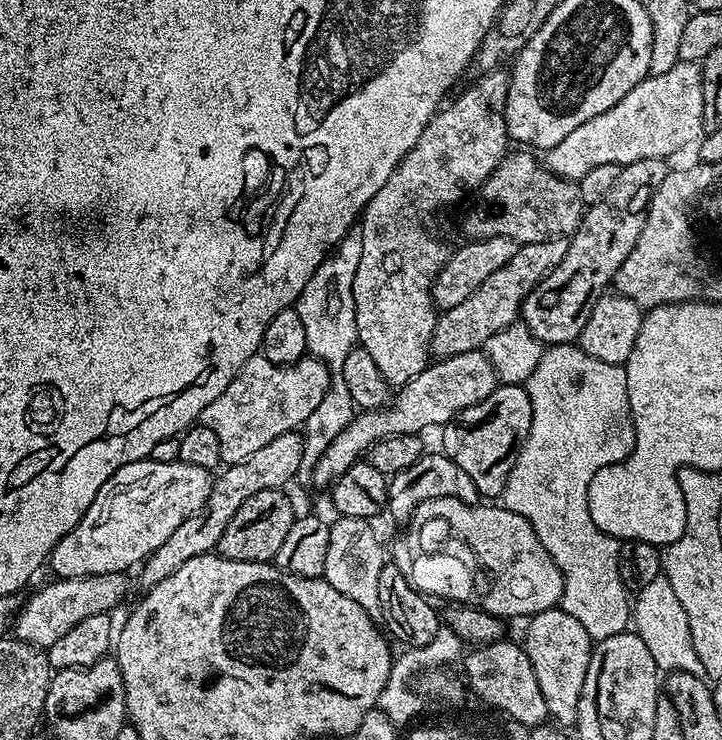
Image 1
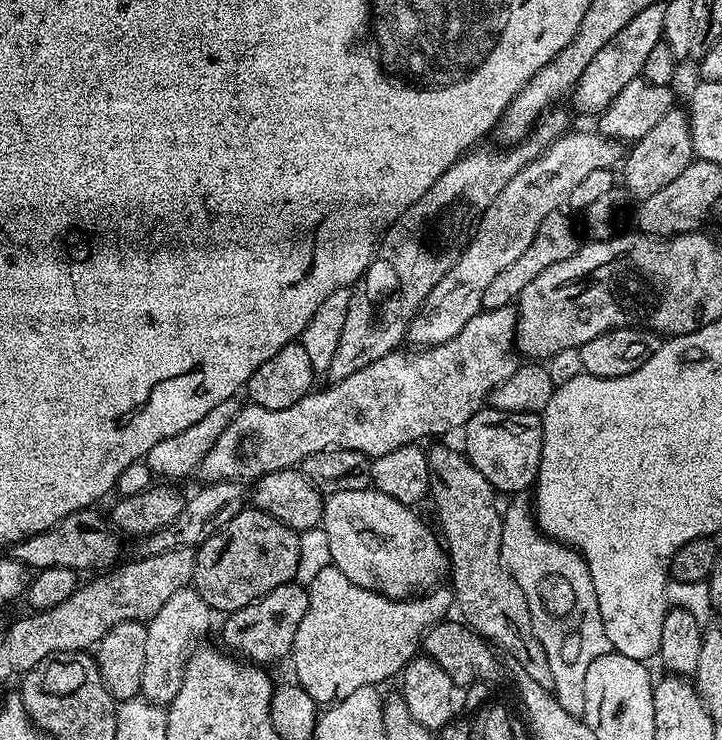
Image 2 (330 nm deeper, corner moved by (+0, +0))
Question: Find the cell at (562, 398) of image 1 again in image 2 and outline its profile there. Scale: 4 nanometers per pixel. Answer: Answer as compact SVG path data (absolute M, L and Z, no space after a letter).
M516 498L512 505L503 509L504 525L502 526L502 546L500 556L504 559L504 567L516 579L526 602L530 606L530 618L534 622L534 634L538 634L538 642L542 642L542 650L546 650L546 659L550 661L550 674L554 674L554 695L556 701L570 714L583 717L584 687L586 686L586 670L590 670L590 662L594 658L602 658L602 654L613 651L610 638L606 638L606 626L602 626L602 614L598 610L598 594L594 594L594 582L590 578L590 568L575 548L551 540L536 526L534 508L524 498Z

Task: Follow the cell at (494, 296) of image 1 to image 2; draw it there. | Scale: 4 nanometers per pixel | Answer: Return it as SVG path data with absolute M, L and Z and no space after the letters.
M509 306L503 308L502 310L490 310L489 312L480 311L478 315L474 318L470 318L470 322L466 322L466 326L462 326L462 330L458 330L458 334L454 334L454 338L450 338L448 342L442 342L441 344L434 345L433 348L420 348L419 350L408 350L412 352L404 352L405 350L397 350L395 352L391 352L390 354L386 354L386 358L378 358L378 362L370 362L370 366L362 366L362 370L358 370L358 374L350 374L350 378L342 378L341 380L329 383L327 386L329 388L324 388L319 392L319 390L313 390L308 393L308 395L304 396L298 402L294 402L294 406L286 406L286 410L266 410L262 406L258 406L257 404L253 404L251 402L245 403L243 407L241 407L240 411L237 412L235 418L230 422L230 426L226 426L226 430L222 430L222 435L219 436L218 442L214 442L214 446L210 450L210 454L206 454L206 458L200 464L198 469L198 476L201 476L201 481L204 482L215 482L218 480L234 480L237 482L255 482L260 479L260 477L265 476L266 474L270 474L271 472L280 472L284 468L294 468L300 465L303 465L304 459L308 457L310 454L314 454L315 452L321 452L322 450L326 450L327 448L341 448L342 450L358 450L363 456L369 458L375 458L381 456L382 454L390 454L390 450L398 450L404 444L414 444L417 442L424 442L424 439L427 436L444 436L447 432L452 432L455 430L463 429L464 425L468 423L468 419L474 415L474 413L479 412L481 408L485 407L486 401L491 397L492 392L496 389L499 384L504 382L506 378L510 378L514 373L516 373L516 369L518 367L518 356L514 351L514 345L516 343L516 309L515 307Z

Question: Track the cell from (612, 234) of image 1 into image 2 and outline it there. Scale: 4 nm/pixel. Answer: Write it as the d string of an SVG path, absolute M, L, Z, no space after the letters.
M673 106L658 123L627 149L622 160L622 184L627 188L629 197L637 201L650 198L650 194L658 194L662 186L674 182L686 166L690 166L694 159L692 151L692 131L688 125L688 114L683 107Z

